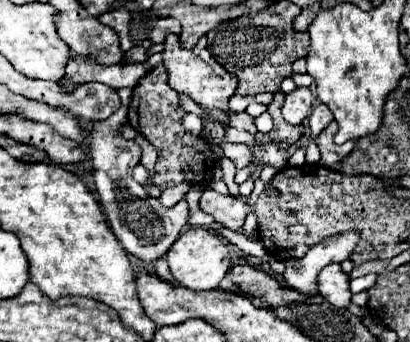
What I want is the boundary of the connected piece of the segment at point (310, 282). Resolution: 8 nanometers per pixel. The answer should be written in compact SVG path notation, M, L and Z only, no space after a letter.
M343 232L333 238L319 242L311 248L303 258L291 258L287 270L283 274L285 286L299 290L301 294L319 294L317 290L317 274L327 264L339 264L351 256L351 250L359 242L359 234Z

